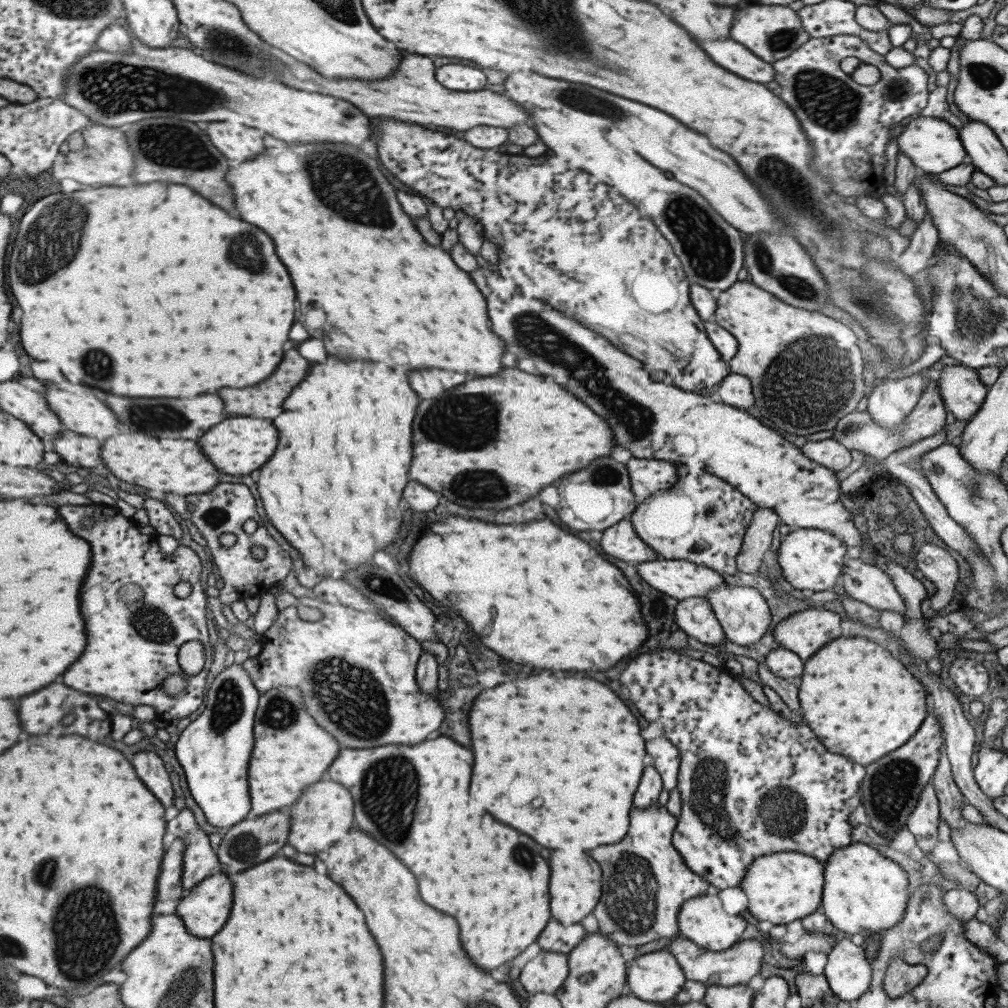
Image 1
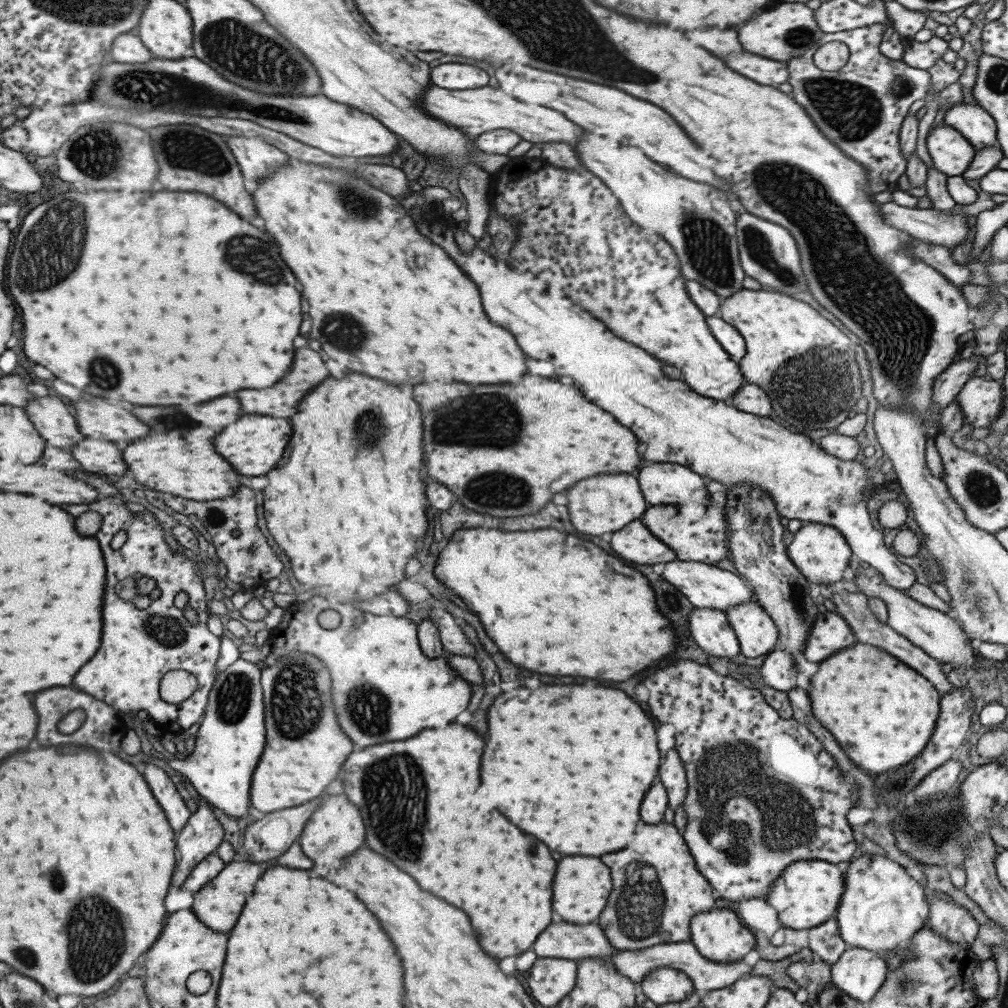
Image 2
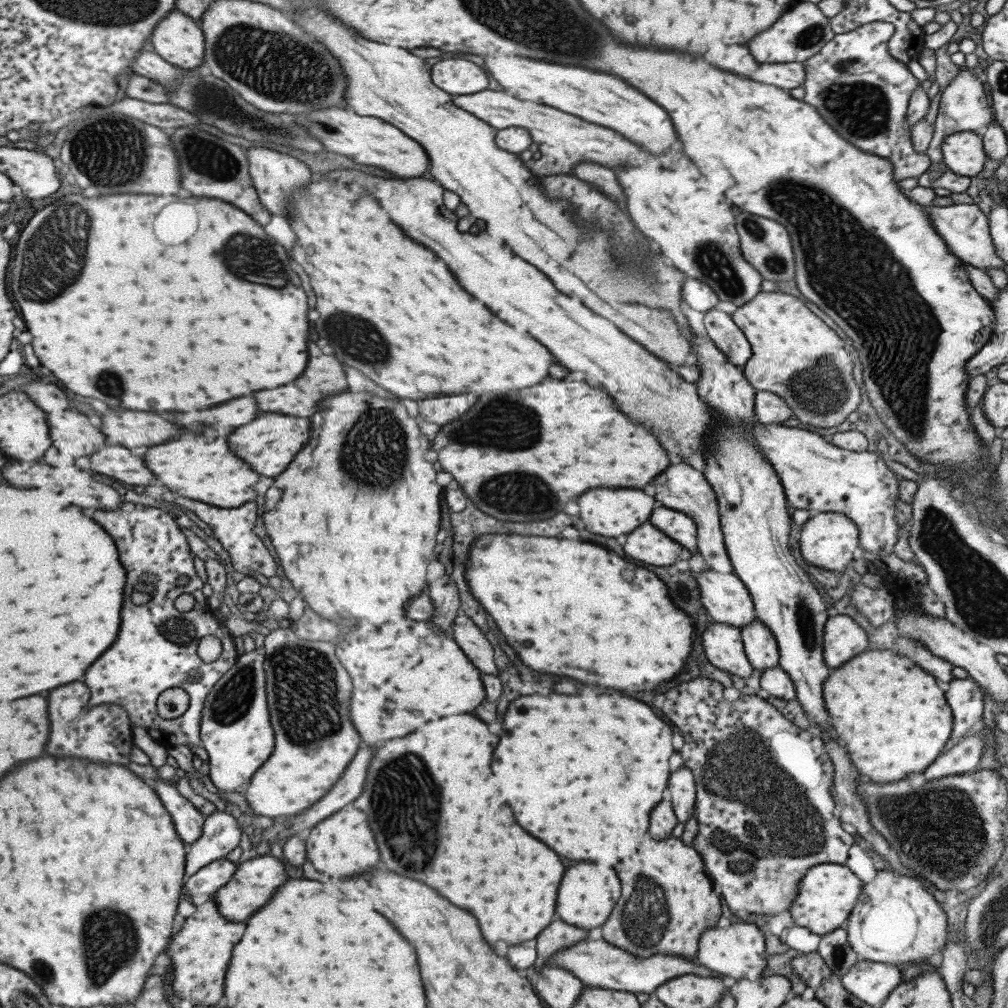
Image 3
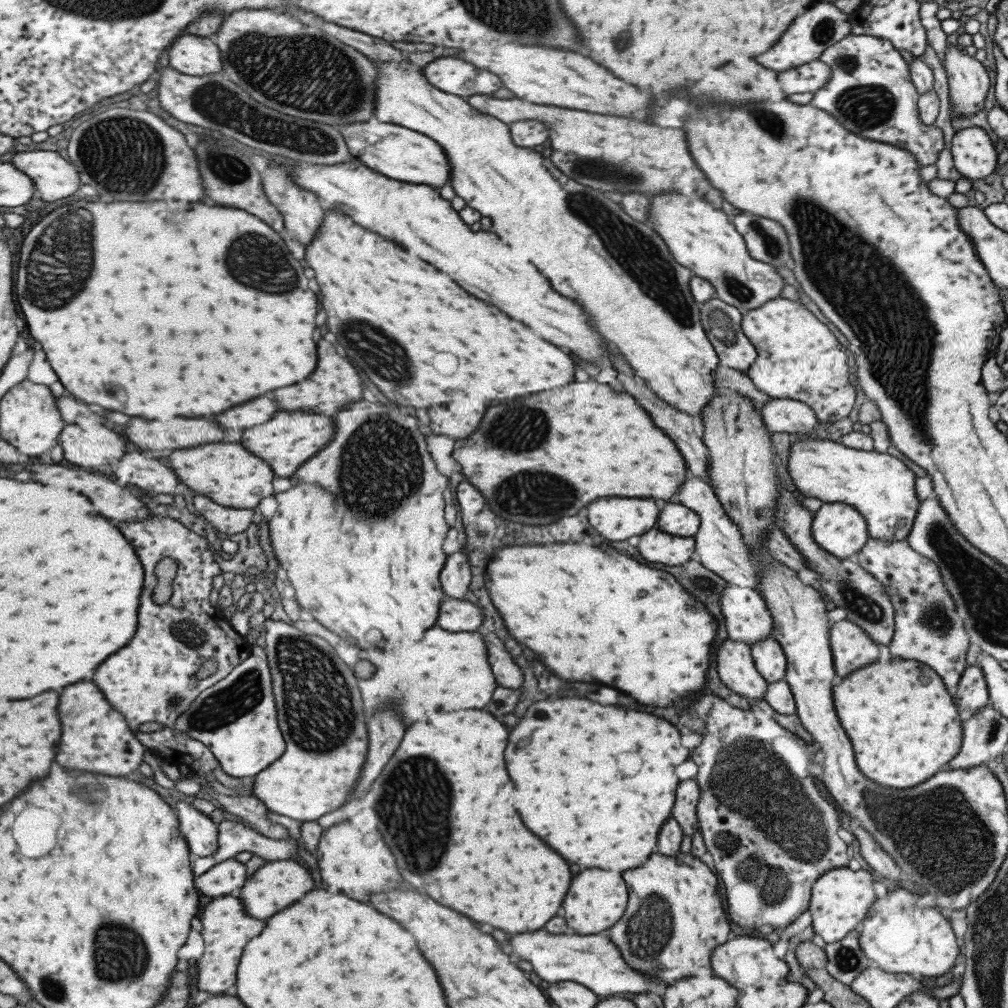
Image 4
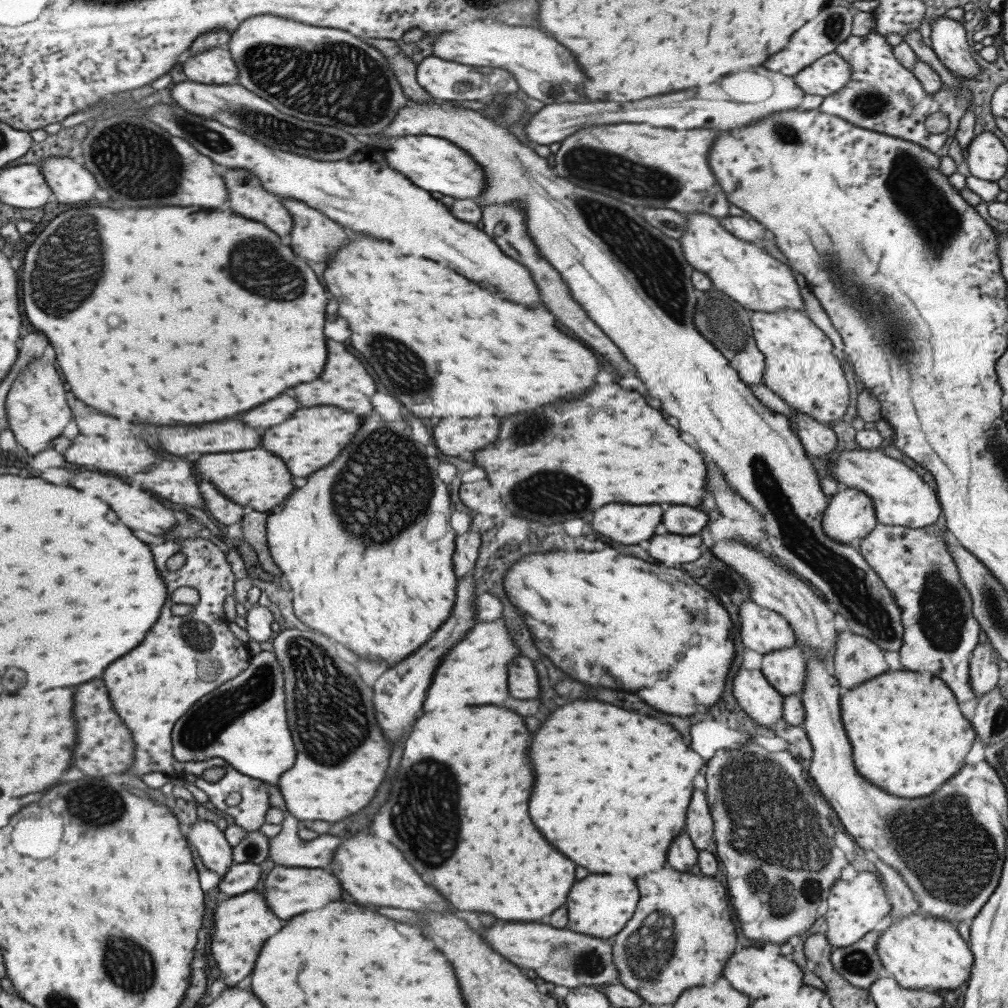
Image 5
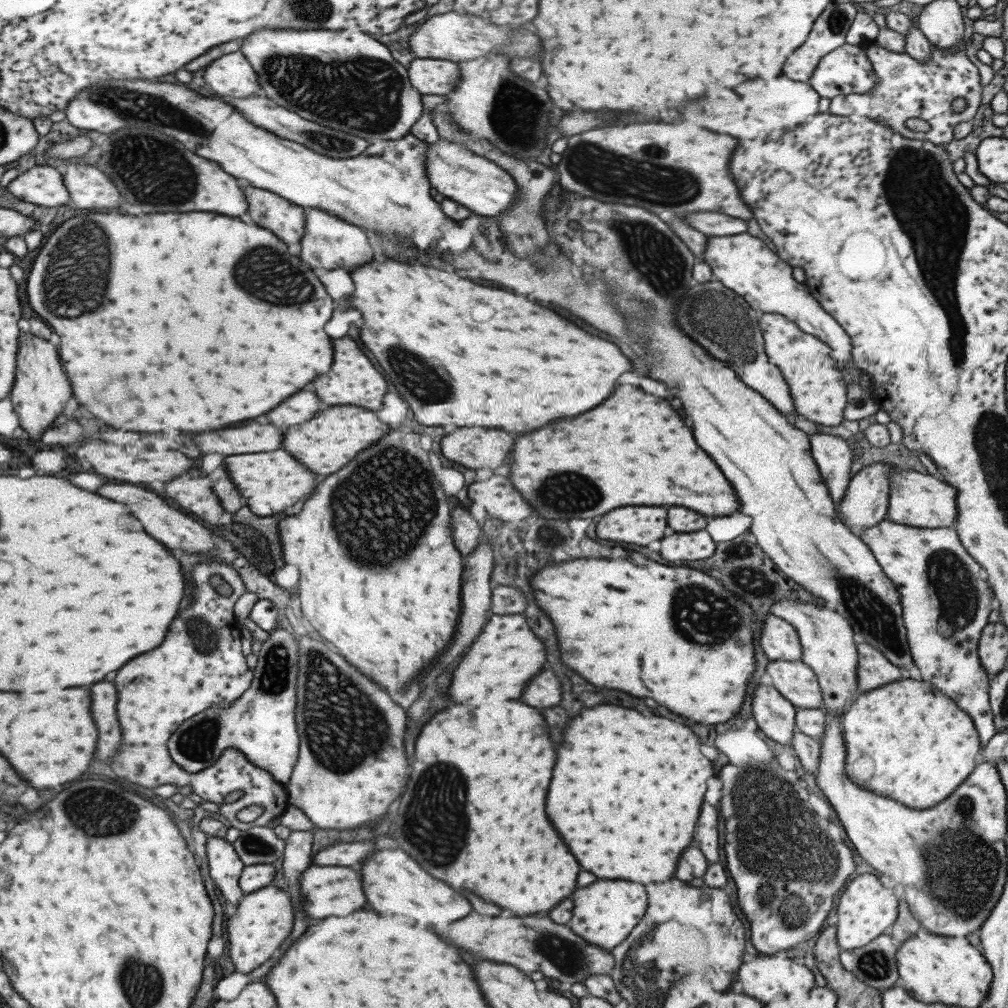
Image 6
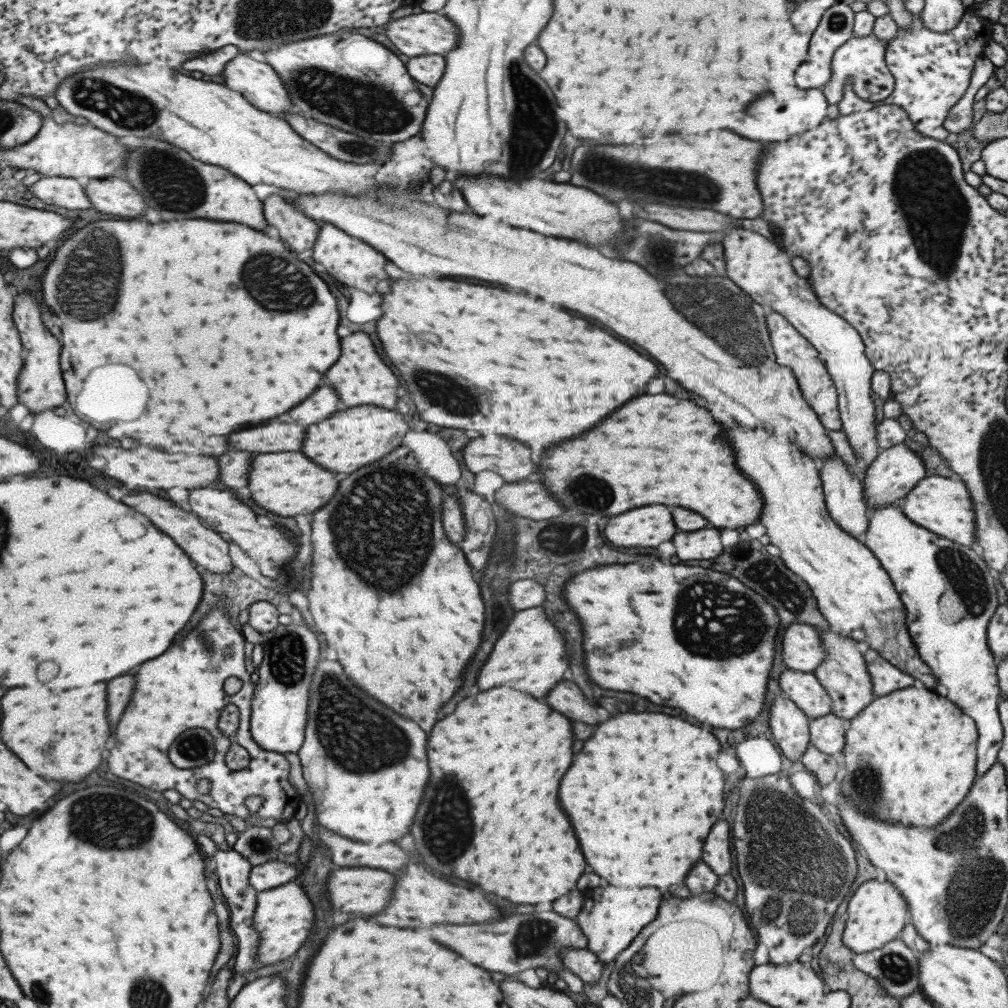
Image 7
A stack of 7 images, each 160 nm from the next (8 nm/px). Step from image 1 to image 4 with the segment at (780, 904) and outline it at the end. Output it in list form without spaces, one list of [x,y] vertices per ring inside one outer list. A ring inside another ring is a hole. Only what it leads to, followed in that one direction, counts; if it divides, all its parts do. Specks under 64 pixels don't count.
[[[847,867],[825,871],[813,881],[807,912],[811,916],[811,928],[824,943],[840,941],[859,927],[868,908],[876,901],[871,887],[871,875],[865,870],[849,870]]]

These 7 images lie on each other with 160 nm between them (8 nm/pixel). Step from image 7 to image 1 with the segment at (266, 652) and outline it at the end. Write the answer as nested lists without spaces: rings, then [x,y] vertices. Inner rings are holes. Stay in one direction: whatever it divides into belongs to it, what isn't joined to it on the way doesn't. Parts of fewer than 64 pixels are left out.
[[[241,664],[225,667],[205,693],[204,710],[179,734],[173,749],[185,774],[187,789],[211,826],[233,826],[250,810],[246,772],[254,746],[253,721],[258,696]]]

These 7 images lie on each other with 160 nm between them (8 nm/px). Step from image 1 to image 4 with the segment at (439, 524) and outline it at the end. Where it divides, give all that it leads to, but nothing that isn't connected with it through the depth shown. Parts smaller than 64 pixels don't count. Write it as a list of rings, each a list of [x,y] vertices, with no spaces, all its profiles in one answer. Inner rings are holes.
[[[535,544],[535,546],[507,546],[507,548],[499,548],[497,552],[493,552],[493,560],[489,560],[487,568],[485,568],[485,590],[489,594],[491,604],[497,608],[497,612],[501,614],[501,620],[507,628],[507,632],[521,644],[525,644],[531,652],[537,654],[537,658],[541,660],[541,664],[551,670],[555,676],[559,678],[571,678],[571,680],[581,680],[581,682],[601,682],[605,686],[611,686],[623,694],[627,694],[629,698],[643,702],[643,704],[651,704],[651,706],[671,706],[679,700],[683,700],[685,696],[693,696],[697,694],[696,690],[701,690],[701,686],[705,682],[705,673],[708,671],[709,651],[713,646],[711,642],[715,640],[717,632],[717,623],[698,600],[695,600],[688,592],[685,592],[675,580],[673,576],[669,576],[667,572],[661,570],[653,570],[647,568],[623,554],[617,554],[615,550],[611,552],[603,552],[595,546],[587,546],[587,544]]]

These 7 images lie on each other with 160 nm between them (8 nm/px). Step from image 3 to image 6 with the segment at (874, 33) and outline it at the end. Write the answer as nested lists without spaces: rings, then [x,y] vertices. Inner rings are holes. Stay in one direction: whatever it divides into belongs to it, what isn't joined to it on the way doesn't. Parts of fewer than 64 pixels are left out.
[[[875,42],[864,45],[865,56],[870,60],[877,85],[868,93],[858,95],[837,95],[829,99],[828,113],[833,116],[865,116],[879,124],[892,128],[897,134],[911,140],[928,140],[942,146],[952,139],[953,127],[972,119],[979,106],[982,87],[977,67],[965,56],[964,44],[952,48],[930,45],[930,59],[925,64],[917,62],[905,52],[893,52],[881,48]],[[963,98],[967,111],[954,112],[951,101]],[[968,116],[968,117],[967,117]],[[907,118],[919,118],[929,124],[926,132],[914,132],[905,127]]]

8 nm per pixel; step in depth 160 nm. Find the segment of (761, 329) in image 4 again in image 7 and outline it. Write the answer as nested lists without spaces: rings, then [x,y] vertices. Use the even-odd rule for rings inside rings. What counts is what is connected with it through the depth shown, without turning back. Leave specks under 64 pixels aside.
[[[767,310],[764,316],[770,344],[773,347],[774,358],[777,364],[791,370],[798,389],[805,402],[813,409],[820,420],[821,426],[827,430],[840,430],[840,418],[836,403],[836,388],[825,369],[824,362],[818,359],[817,351],[805,340],[780,314]]]

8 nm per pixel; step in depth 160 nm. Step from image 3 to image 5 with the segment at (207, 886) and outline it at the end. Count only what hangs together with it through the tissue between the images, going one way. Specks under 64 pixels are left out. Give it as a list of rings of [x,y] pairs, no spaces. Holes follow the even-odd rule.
[[[233,863],[223,877],[218,879],[216,888],[229,897],[251,891],[259,880],[260,867],[258,864]]]

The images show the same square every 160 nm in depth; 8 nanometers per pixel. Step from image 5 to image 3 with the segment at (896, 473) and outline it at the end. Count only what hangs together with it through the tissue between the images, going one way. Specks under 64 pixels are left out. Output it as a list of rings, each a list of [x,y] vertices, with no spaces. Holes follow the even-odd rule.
[[[755,424],[750,432],[754,444],[760,448],[765,460],[779,477],[786,504],[791,508],[803,508],[811,514],[833,512],[841,513],[854,522],[858,530],[858,546],[867,552],[889,554],[897,542],[897,523],[893,500],[897,497],[897,483],[901,477],[889,471],[881,455],[872,448],[863,452],[853,452],[833,446],[815,432],[776,424]]]

